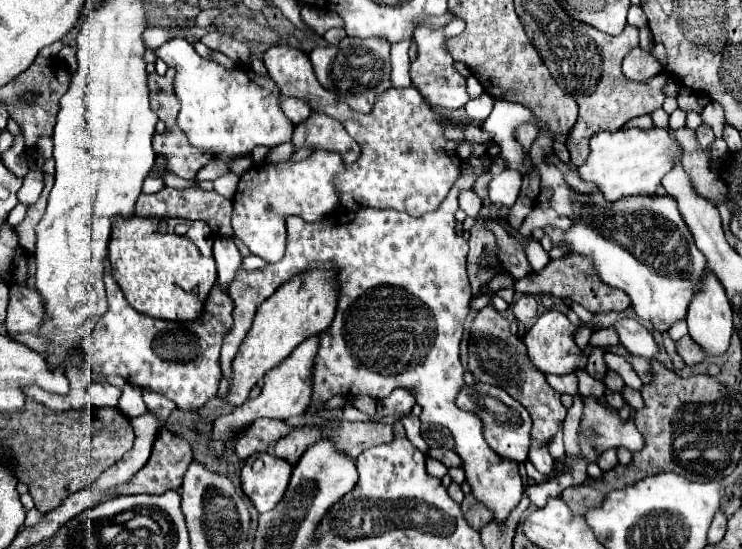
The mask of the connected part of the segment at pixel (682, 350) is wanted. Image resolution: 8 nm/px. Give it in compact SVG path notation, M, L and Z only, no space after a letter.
M688 335L682 337L682 339L676 343L676 351L678 351L678 355L684 359L684 363L686 363L688 367L694 367L694 365L698 365L698 363L704 361L702 349L700 349Z

